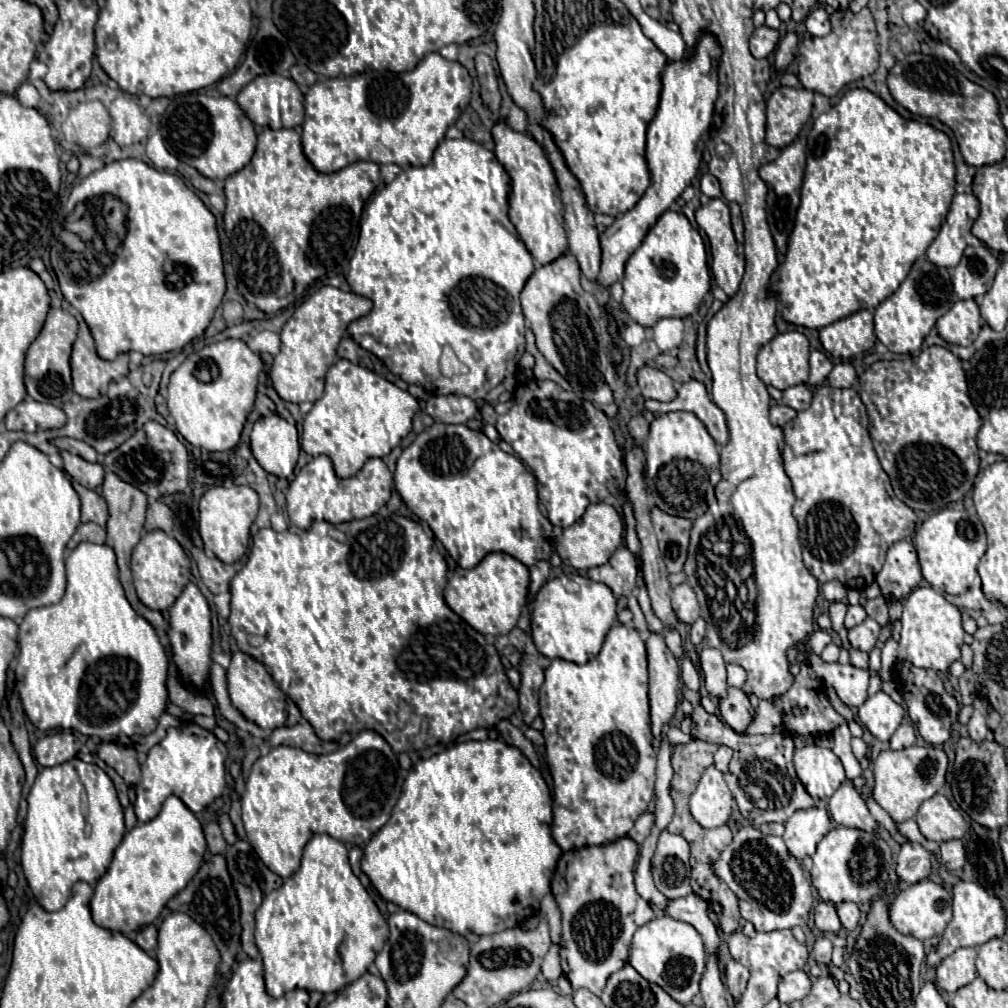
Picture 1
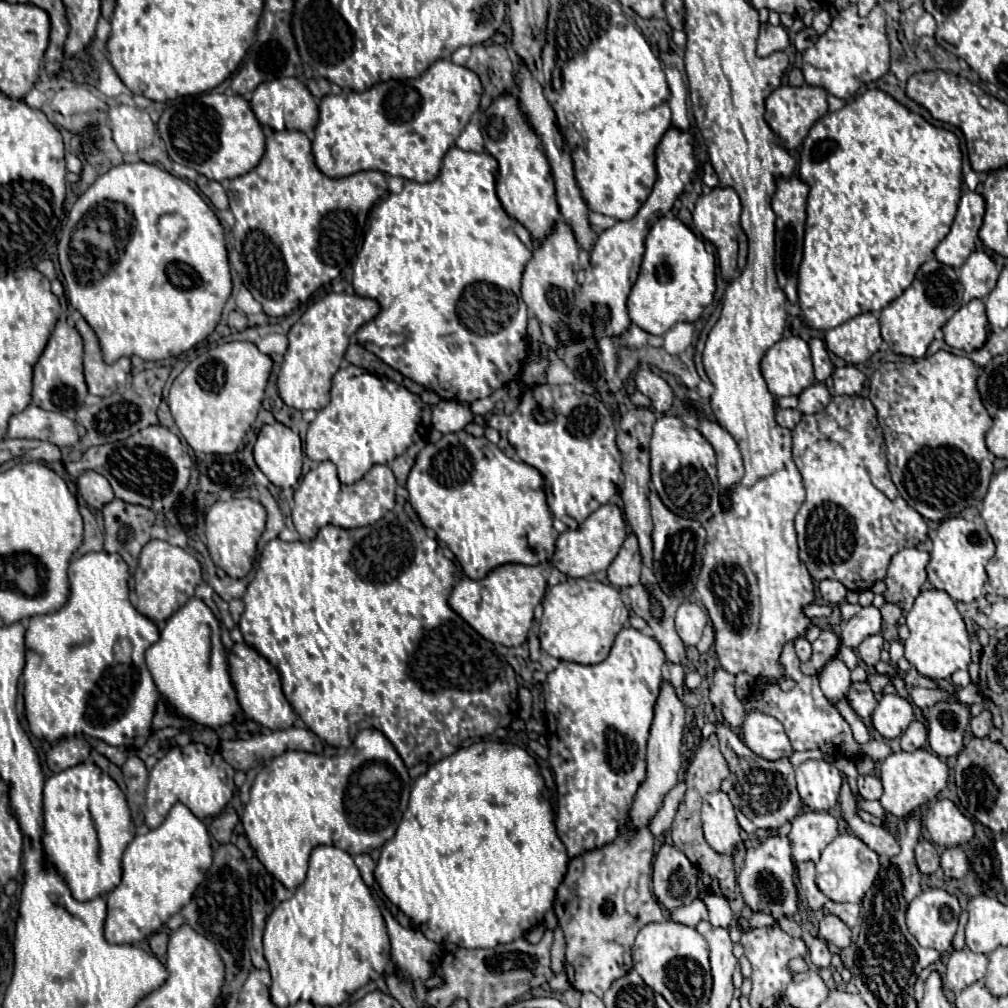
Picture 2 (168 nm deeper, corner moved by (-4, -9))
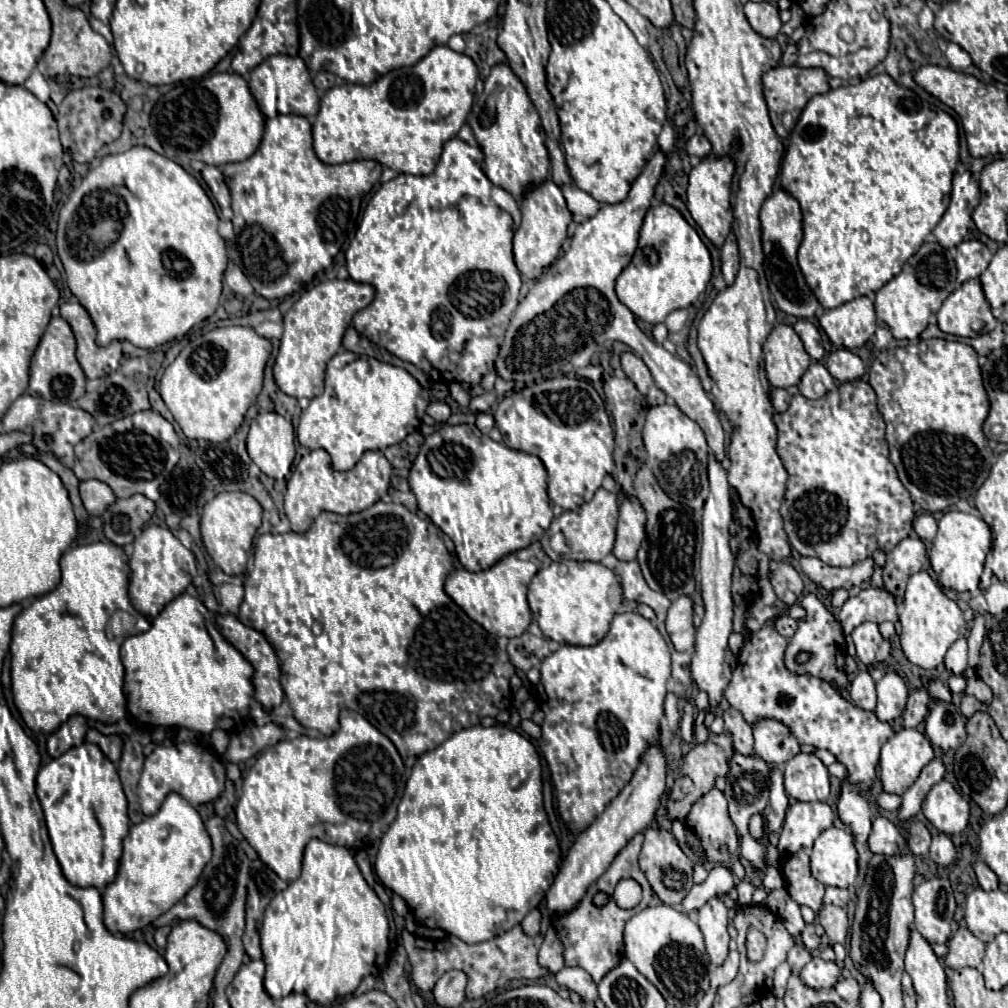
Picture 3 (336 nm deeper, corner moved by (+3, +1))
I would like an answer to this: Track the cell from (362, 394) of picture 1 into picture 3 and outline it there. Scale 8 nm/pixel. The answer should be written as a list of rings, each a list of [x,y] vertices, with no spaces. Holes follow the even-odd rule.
[[[341,351],[327,363],[323,395],[311,399],[309,407],[301,413],[297,439],[303,447],[325,449],[331,455],[333,469],[349,471],[355,467],[355,463],[361,459],[365,451],[383,451],[391,445],[401,443],[409,433],[417,431],[429,401],[429,393],[405,369],[381,363],[367,355]]]

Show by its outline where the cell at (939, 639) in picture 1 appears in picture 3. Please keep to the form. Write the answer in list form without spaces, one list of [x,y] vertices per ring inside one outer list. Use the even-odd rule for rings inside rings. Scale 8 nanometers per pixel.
[[[919,571],[913,577],[909,577],[905,603],[903,609],[899,611],[899,621],[903,627],[899,635],[903,653],[913,665],[923,669],[935,669],[937,665],[941,665],[947,649],[967,631],[963,613],[957,607],[957,603],[947,599],[945,593],[939,589],[939,585],[925,571]]]

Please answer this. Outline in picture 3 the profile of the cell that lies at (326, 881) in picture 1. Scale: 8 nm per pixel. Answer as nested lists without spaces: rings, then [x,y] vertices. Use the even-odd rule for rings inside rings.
[[[311,839],[305,847],[301,877],[277,893],[259,929],[266,967],[265,991],[273,999],[303,993],[315,1003],[329,1005],[353,993],[365,975],[375,973],[383,967],[383,961],[389,961],[387,933],[389,923],[383,903],[365,883],[353,855],[345,847]]]

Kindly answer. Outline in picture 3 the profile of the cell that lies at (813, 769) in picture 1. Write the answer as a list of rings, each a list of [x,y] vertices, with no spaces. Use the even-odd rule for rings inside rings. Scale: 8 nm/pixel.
[[[799,753],[785,767],[785,791],[797,801],[825,801],[829,797],[829,771],[817,755]]]

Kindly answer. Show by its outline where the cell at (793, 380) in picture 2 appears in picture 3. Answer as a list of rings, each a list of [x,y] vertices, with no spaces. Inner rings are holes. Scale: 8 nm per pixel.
[[[775,325],[765,345],[765,373],[773,387],[797,385],[801,375],[811,365],[811,357],[805,353],[801,337],[791,325]]]

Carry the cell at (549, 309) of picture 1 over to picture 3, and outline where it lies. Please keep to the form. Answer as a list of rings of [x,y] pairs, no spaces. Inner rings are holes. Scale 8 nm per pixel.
[[[547,179],[543,185],[531,189],[523,197],[521,213],[523,213],[521,227],[515,231],[513,237],[515,265],[525,279],[537,281],[543,277],[545,269],[549,269],[561,255],[563,241],[567,239],[567,227],[571,223],[571,211],[565,205],[565,197],[561,189],[553,183],[553,179]]]

